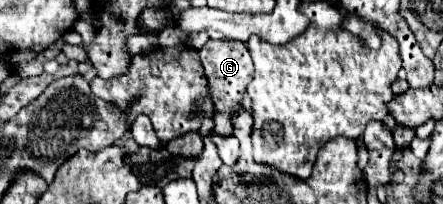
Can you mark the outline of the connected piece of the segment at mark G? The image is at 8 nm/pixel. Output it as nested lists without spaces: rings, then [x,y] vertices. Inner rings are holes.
[[[210,39],[200,51],[200,61],[204,63],[204,73],[208,77],[212,105],[214,105],[214,131],[218,135],[232,135],[232,123],[230,123],[230,111],[236,101],[242,101],[242,95],[246,91],[246,85],[250,83],[254,75],[252,59],[248,53],[246,43],[242,41],[214,41]]]

